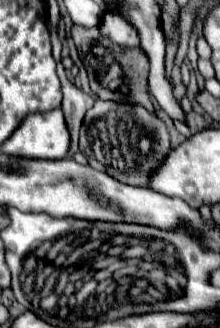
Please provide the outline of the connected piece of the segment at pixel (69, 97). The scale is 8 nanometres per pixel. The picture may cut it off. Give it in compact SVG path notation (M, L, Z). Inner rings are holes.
M59 63L59 79L61 79L61 91L63 91L63 113L65 113L65 121L67 121L67 127L69 127L69 133L71 133L71 151L69 151L69 157L73 153L79 151L77 147L77 139L79 139L79 127L81 127L81 121L87 113L87 109L95 103L95 99L87 93L83 93L81 89L77 89L63 73L63 67Z

